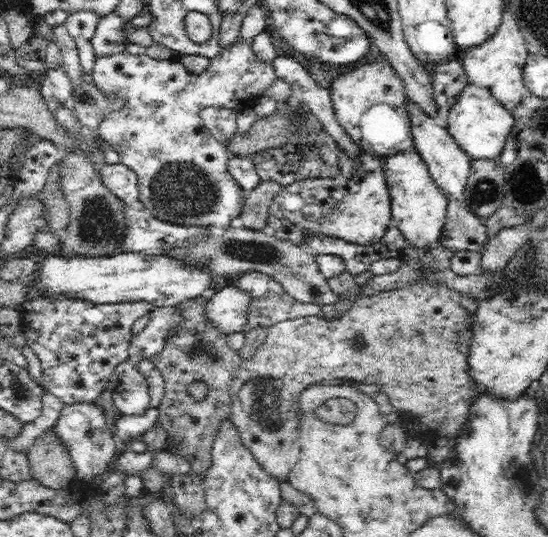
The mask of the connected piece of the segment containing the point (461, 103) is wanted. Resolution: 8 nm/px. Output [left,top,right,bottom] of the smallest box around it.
[447,83,514,160]

